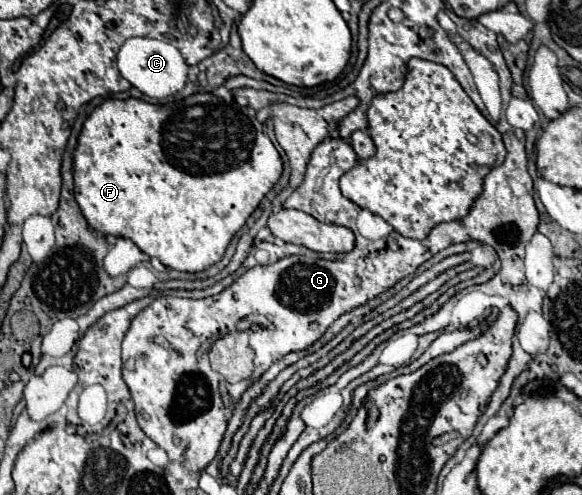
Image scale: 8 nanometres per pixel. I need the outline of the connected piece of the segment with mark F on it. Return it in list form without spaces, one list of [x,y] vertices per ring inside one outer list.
[[[197,92],[181,102],[171,102],[171,104],[151,104],[139,98],[109,98],[105,100],[99,108],[95,108],[89,118],[83,124],[79,144],[75,150],[75,172],[73,172],[73,182],[75,182],[75,200],[87,220],[87,224],[101,232],[101,234],[115,234],[123,238],[131,238],[147,256],[157,256],[167,268],[183,270],[183,272],[201,272],[215,262],[221,260],[225,254],[225,248],[233,234],[247,222],[247,218],[253,214],[253,210],[259,206],[263,196],[277,184],[277,180],[283,174],[283,160],[277,152],[277,148],[271,144],[269,136],[265,134],[265,124],[257,120],[255,110],[251,106],[239,106],[237,102],[225,102],[217,98],[211,92]]]

